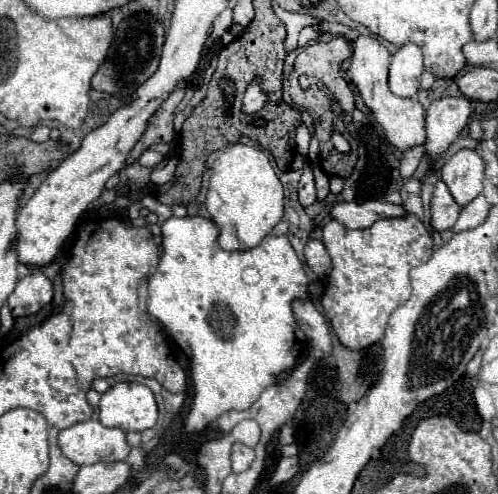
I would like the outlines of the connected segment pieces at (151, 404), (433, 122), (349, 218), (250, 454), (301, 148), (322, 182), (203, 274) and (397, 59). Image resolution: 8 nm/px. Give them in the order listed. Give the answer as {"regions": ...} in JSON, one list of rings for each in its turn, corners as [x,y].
{"regions":[[[[117,383],[101,395],[99,417],[105,427],[145,431],[157,423],[157,403],[149,387],[141,383]]],[[[441,97],[431,101],[429,109],[427,109],[427,117],[425,117],[425,131],[427,131],[427,141],[425,141],[425,155],[429,155],[431,163],[429,167],[435,165],[435,161],[441,157],[441,153],[455,141],[455,137],[467,127],[471,117],[471,103],[465,97],[453,99],[453,97]]],[[[339,201],[331,207],[331,217],[349,229],[367,229],[377,219],[401,215],[405,215],[405,209],[387,201]]],[[[233,443],[231,451],[231,463],[233,463],[233,473],[245,471],[255,459],[255,449],[243,445],[243,443]]],[[[301,125],[301,127],[297,129],[297,137],[295,137],[295,141],[297,141],[297,153],[303,155],[305,159],[307,159],[307,153],[309,153],[309,139],[311,139],[311,135],[309,135],[307,127]]],[[[315,169],[315,185],[317,185],[317,199],[323,201],[329,193],[329,179],[321,169]]],[[[171,217],[161,225],[161,231],[163,231],[163,245],[161,245],[163,255],[161,255],[161,261],[159,261],[159,267],[157,267],[155,275],[149,279],[147,309],[149,309],[149,315],[161,323],[167,335],[179,346],[189,359],[189,363],[191,363],[191,379],[193,379],[193,385],[195,385],[195,399],[193,399],[193,405],[191,405],[191,413],[189,413],[189,417],[185,421],[185,431],[201,431],[211,421],[215,421],[219,415],[223,415],[225,411],[249,409],[259,399],[261,391],[275,383],[279,373],[291,369],[297,363],[297,357],[299,357],[301,347],[303,347],[301,339],[307,339],[307,337],[297,327],[291,303],[295,299],[307,299],[309,297],[307,295],[307,285],[309,283],[307,283],[307,275],[303,271],[303,265],[297,259],[297,253],[293,251],[291,243],[289,243],[289,239],[285,235],[279,235],[279,237],[267,235],[261,241],[259,247],[253,247],[249,251],[223,251],[223,249],[217,247],[217,235],[219,235],[217,225],[211,219],[205,219],[205,217]]],[[[403,45],[391,59],[389,89],[397,97],[413,97],[419,91],[423,55],[417,45]]]]}

